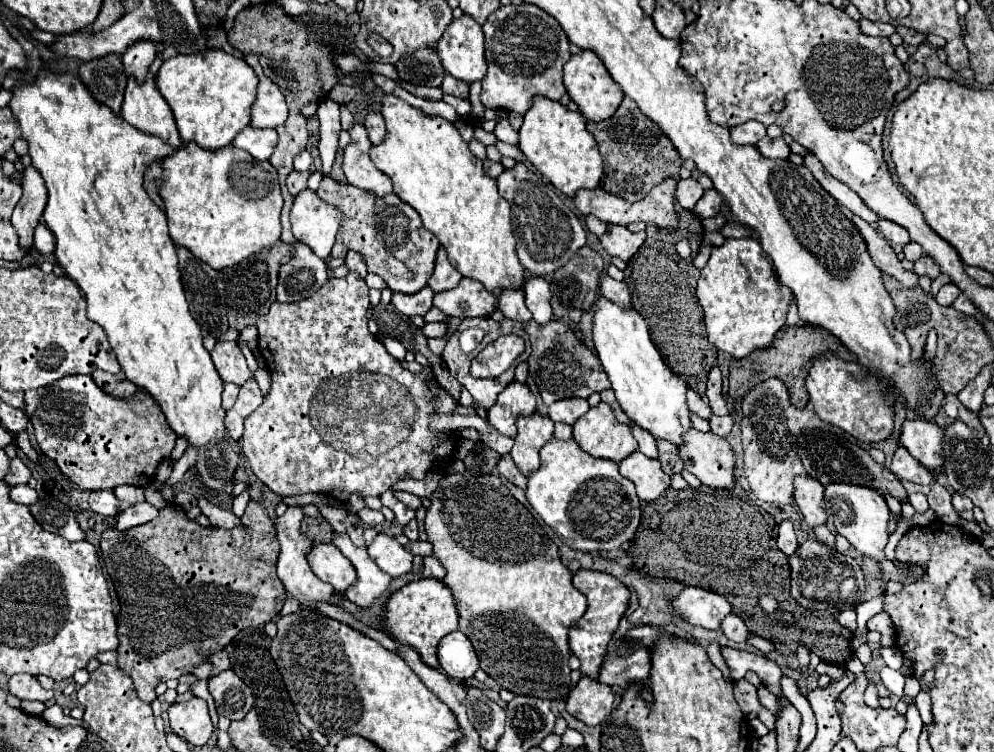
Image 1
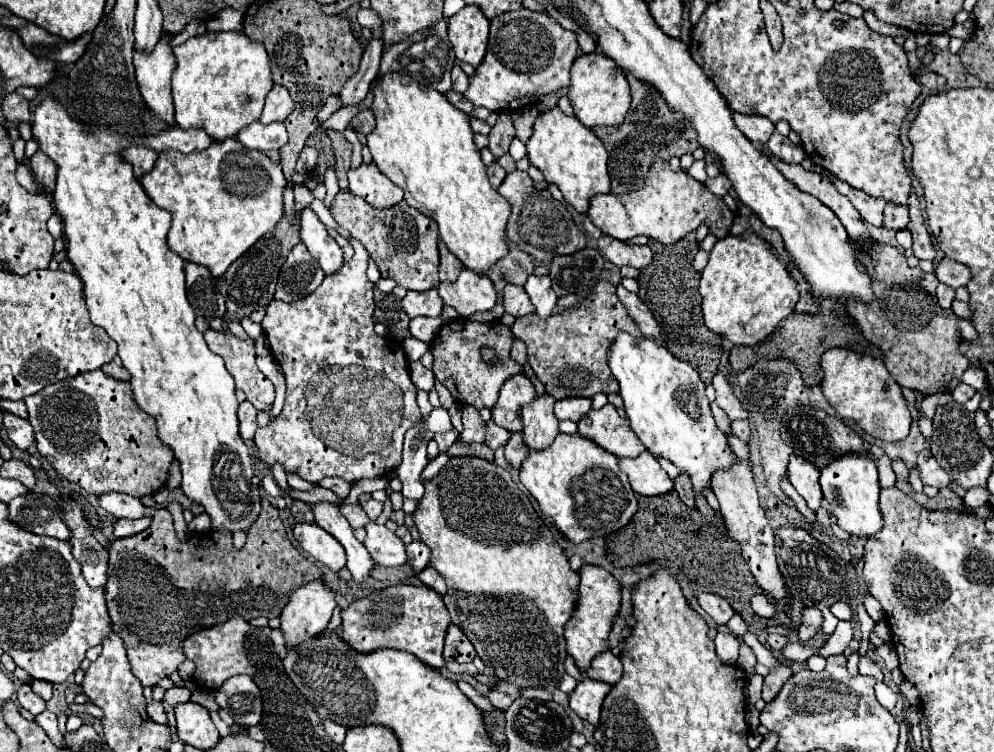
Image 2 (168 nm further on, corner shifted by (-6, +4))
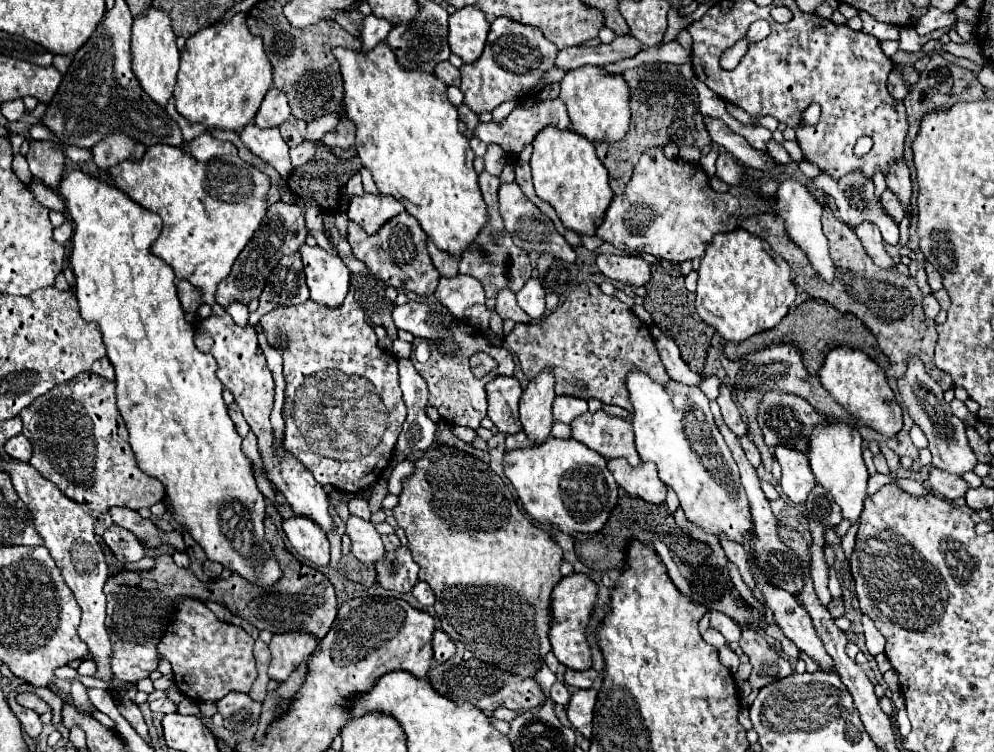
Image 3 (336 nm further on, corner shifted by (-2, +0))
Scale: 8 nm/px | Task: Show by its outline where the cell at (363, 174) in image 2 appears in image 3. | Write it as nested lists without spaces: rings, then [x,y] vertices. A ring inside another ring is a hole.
[[[365,193],[359,199],[353,199],[349,203],[347,215],[353,223],[357,223],[367,235],[375,235],[389,219],[393,219],[395,215],[403,213],[405,207],[385,195],[369,195]]]

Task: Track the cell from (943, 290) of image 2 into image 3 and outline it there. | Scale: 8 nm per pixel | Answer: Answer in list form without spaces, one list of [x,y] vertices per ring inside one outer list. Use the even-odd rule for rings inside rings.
[[[933,295],[923,297],[923,313],[925,313],[929,319],[935,319],[939,311],[941,311],[941,307],[939,307],[939,303],[937,303],[937,299],[935,299]]]

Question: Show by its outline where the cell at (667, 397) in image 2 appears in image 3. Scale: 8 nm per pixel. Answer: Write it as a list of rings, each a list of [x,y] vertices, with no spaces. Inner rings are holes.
[[[641,371],[627,375],[627,389],[635,409],[631,423],[641,461],[653,461],[657,465],[659,479],[677,493],[687,521],[719,539],[725,537],[733,543],[743,543],[743,537],[753,531],[749,501],[739,481],[739,469],[713,423],[709,399],[703,391],[675,381],[663,387]]]

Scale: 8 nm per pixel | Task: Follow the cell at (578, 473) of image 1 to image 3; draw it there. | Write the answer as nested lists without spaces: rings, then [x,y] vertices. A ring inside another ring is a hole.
[[[547,437],[541,445],[507,451],[503,467],[525,511],[539,523],[557,525],[563,533],[597,533],[617,503],[619,487],[607,471],[605,457],[575,439]]]

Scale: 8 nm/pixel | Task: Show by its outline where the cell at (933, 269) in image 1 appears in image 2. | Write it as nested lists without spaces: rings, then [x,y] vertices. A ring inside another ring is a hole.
[[[911,191],[911,199],[909,199],[909,231],[913,233],[913,253],[917,259],[927,259],[927,261],[935,261],[935,245],[933,245],[933,237],[929,235],[925,223],[923,223],[923,215],[921,215],[921,207],[917,201],[915,191]]]

